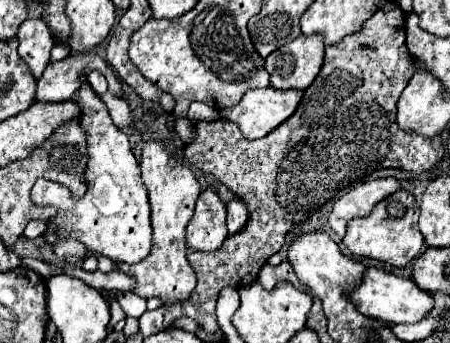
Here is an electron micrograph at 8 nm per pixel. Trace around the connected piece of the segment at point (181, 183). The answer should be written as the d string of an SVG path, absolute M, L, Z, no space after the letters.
M153 139L145 143L143 147L143 159L141 159L141 179L149 191L149 203L151 203L151 225L153 225L153 247L149 255L135 263L119 263L117 269L123 273L129 273L135 279L133 293L151 299L157 297L163 301L163 305L183 303L191 297L197 277L187 261L187 245L185 245L185 229L193 217L195 201L201 193L201 185L193 171L181 163L177 157L173 157L161 143L155 143Z

